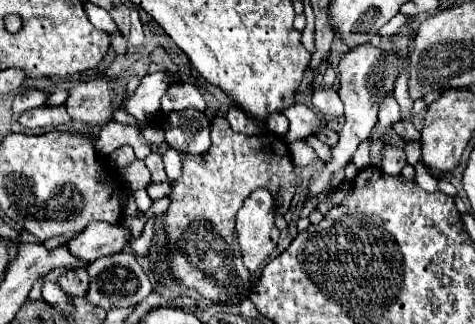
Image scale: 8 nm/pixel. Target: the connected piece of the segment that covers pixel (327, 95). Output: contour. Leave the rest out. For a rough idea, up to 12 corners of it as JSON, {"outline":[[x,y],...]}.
{"outline":[[330,87],[312,93],[318,111],[340,117],[344,115],[338,93]]}

